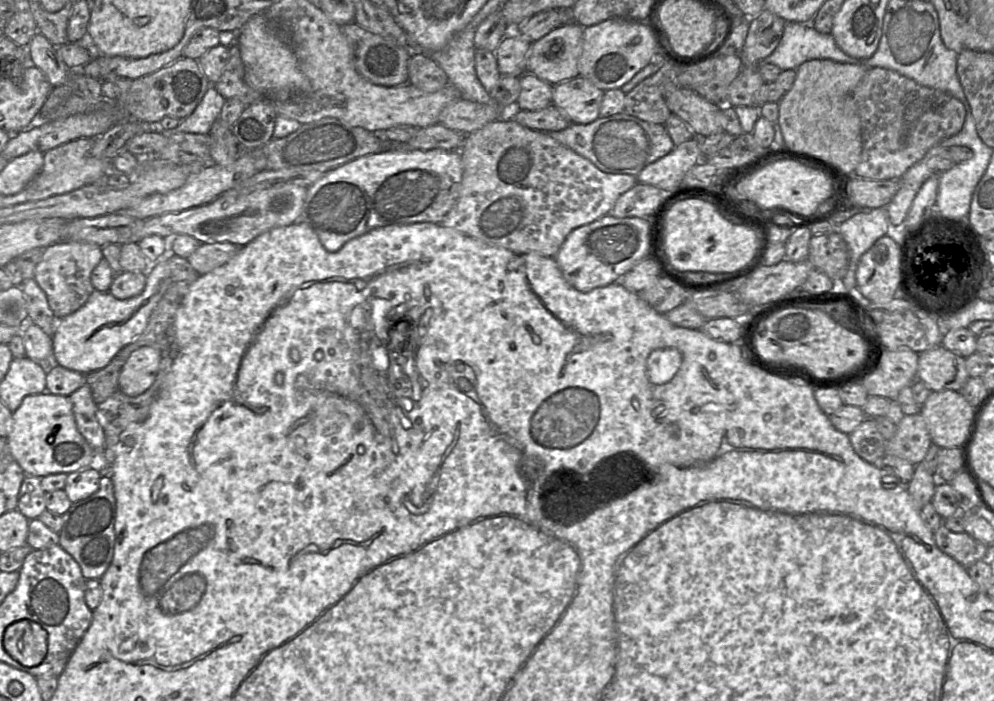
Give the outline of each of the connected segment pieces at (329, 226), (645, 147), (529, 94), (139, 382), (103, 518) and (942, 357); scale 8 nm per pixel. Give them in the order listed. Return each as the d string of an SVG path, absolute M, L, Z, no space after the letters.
M391 149L347 162L307 187L298 221L308 224L328 252L337 252L348 241L373 229L419 222L442 223L456 204L461 188L463 162L460 150Z
M627 113L599 117L589 124L572 123L561 131L546 132L557 142L611 174L637 176L647 165L669 154L675 145L662 124L649 123Z
M532 73L520 77L521 91L517 109L539 111L553 104L553 85Z
M151 346L133 351L120 371L119 390L130 397L144 393L154 383L160 362L160 352Z
M102 475L98 490L89 497L73 502L62 516L59 545L79 564L86 580L100 579L114 554L116 501L110 475Z
M942 345L919 353L917 379L924 381L931 391L960 391L969 374L965 357Z

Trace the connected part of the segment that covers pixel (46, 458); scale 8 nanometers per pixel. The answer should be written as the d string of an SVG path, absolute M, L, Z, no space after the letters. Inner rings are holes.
M48 391L24 397L21 405L12 414L12 427L6 441L12 456L26 475L37 477L57 473L69 474L91 467L97 461L101 461L103 453L94 451L78 431L69 396L55 395Z

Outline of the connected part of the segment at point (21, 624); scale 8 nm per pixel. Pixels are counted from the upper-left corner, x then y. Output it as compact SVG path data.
M22 619L10 624L3 634L6 652L21 665L34 667L42 663L48 649L48 634L31 620Z

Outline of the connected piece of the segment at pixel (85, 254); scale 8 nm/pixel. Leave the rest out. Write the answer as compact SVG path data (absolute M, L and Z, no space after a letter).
M62 240L43 249L34 279L46 294L48 304L58 321L78 310L94 293L91 273L102 258L102 248L95 243Z

